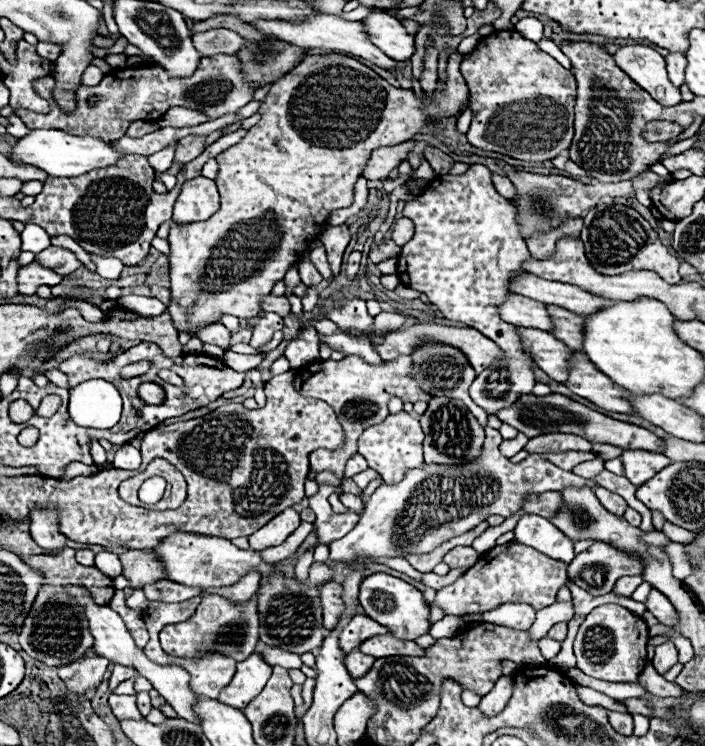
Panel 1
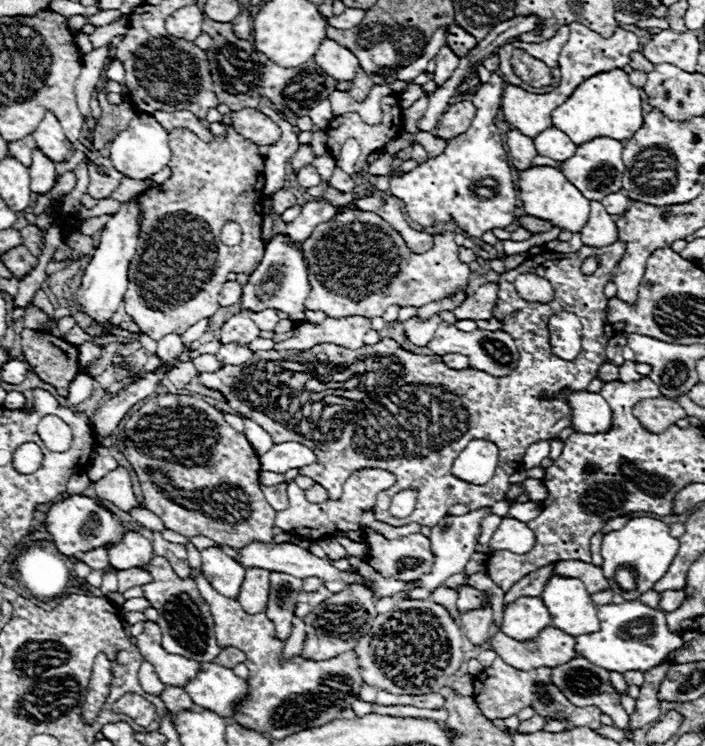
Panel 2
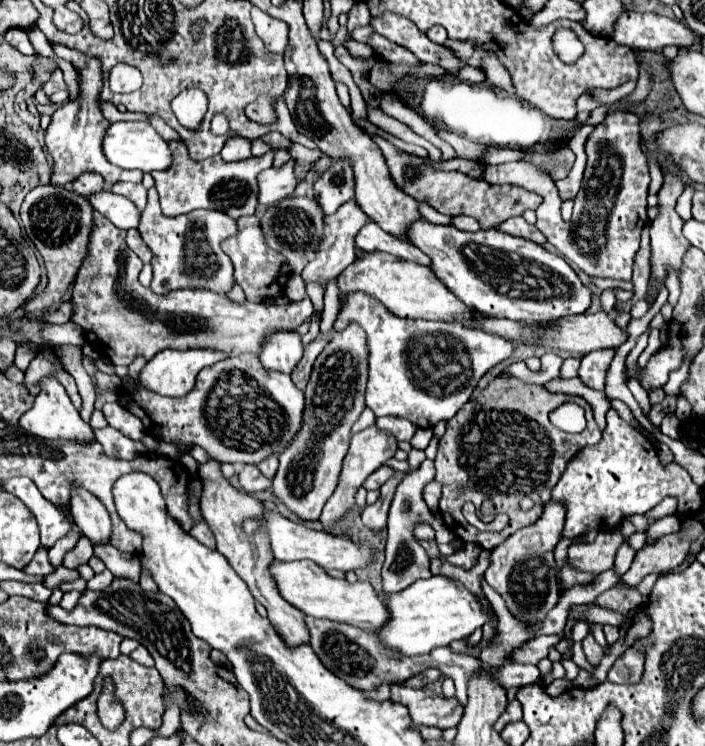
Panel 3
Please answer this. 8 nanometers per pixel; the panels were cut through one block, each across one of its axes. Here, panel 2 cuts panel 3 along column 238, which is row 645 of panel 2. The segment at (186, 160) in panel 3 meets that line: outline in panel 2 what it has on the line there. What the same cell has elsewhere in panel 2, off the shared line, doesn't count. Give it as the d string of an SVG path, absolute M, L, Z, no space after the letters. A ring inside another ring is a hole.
M154 556L152 564L144 566L154 576L152 584L144 584L144 598L158 610L158 626L162 632L162 648L170 654L180 654L196 662L210 662L220 654L216 636L214 636L214 620L206 600L200 596L198 586L192 578L178 578L172 570L170 562L162 556Z

